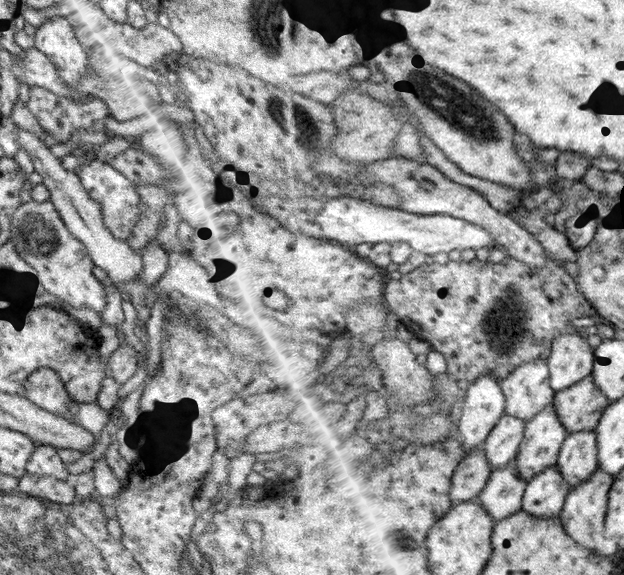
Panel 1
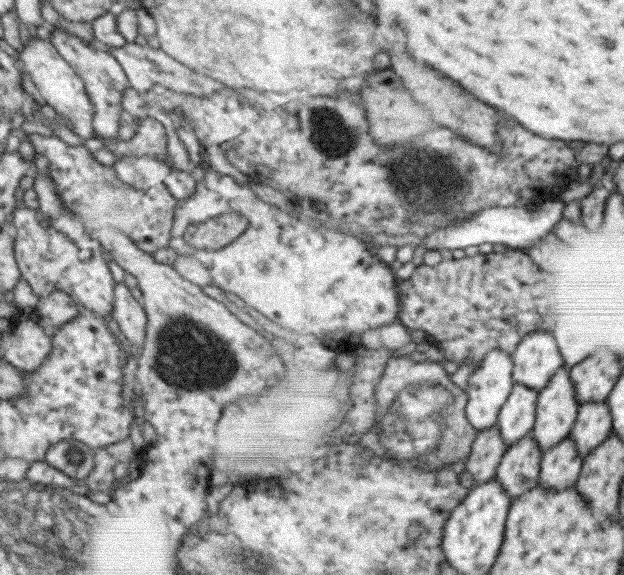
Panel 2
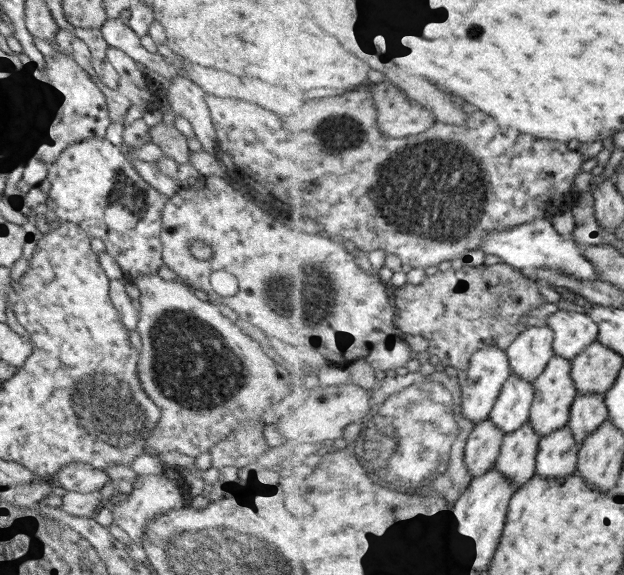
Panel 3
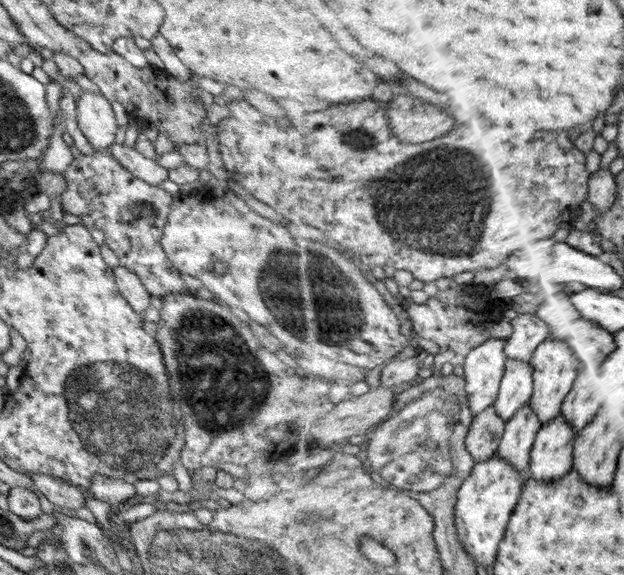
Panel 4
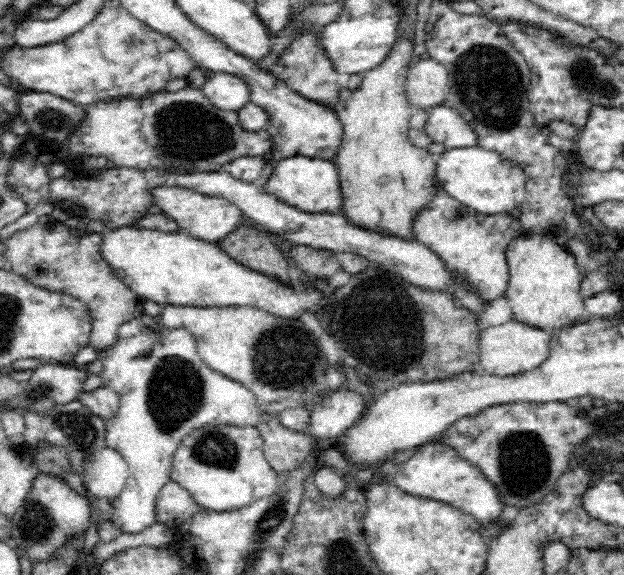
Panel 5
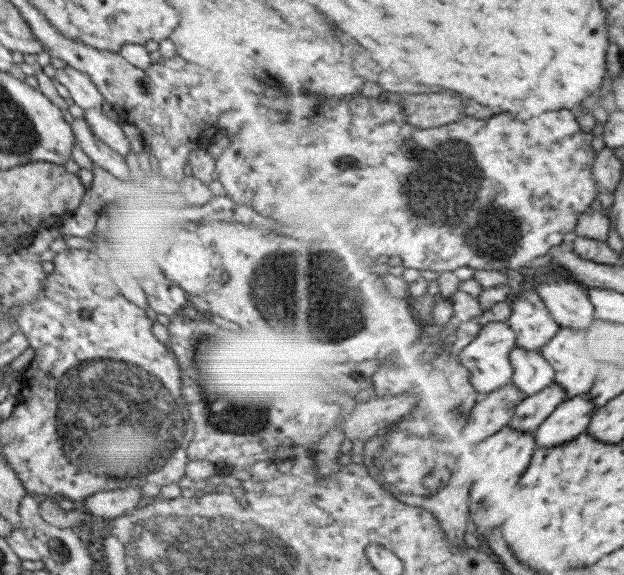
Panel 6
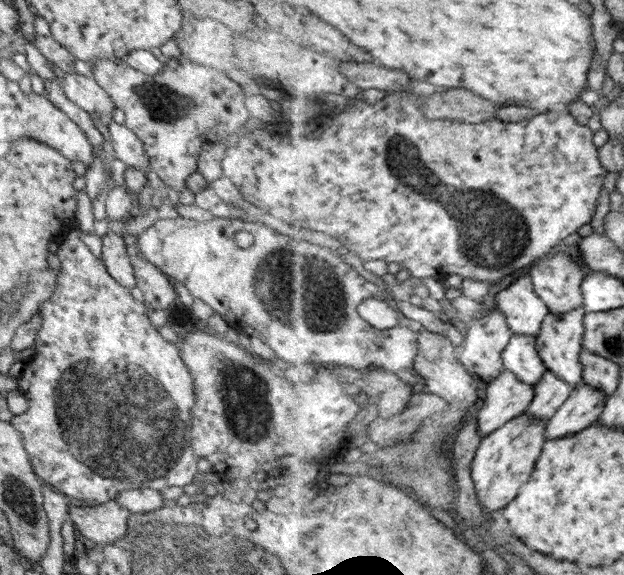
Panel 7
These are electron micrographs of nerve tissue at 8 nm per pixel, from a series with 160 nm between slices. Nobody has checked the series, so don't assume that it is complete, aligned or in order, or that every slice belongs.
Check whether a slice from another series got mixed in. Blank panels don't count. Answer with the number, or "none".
5

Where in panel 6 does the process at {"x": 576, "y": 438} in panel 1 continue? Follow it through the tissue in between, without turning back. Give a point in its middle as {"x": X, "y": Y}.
{"x": 613, "y": 380}

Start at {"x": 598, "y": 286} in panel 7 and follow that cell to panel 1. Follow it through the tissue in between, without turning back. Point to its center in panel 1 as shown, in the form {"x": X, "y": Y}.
{"x": 622, "y": 367}

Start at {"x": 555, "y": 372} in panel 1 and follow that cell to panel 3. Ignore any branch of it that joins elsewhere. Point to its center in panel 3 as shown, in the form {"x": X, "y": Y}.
{"x": 574, "y": 332}

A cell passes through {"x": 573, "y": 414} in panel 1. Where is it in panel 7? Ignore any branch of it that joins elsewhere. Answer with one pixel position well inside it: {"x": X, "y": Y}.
{"x": 612, "y": 334}

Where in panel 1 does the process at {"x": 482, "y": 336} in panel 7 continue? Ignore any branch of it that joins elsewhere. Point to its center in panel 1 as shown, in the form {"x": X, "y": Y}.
{"x": 486, "y": 401}

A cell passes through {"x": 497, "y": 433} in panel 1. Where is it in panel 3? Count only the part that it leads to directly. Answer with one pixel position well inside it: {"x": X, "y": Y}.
{"x": 512, "y": 411}

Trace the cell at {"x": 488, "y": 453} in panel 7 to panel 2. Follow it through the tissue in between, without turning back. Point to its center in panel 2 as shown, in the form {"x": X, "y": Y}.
{"x": 476, "y": 534}

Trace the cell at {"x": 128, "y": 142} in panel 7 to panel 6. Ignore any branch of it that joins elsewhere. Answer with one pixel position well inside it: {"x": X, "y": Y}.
{"x": 109, "y": 130}

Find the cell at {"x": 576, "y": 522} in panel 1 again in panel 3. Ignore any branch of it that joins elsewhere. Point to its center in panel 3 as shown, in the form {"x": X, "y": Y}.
{"x": 602, "y": 458}

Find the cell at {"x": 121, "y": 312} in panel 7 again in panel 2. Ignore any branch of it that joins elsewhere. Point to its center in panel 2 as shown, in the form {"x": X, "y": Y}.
{"x": 76, "y": 395}

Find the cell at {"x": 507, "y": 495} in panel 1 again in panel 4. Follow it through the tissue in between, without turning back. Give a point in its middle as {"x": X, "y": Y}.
{"x": 520, "y": 436}

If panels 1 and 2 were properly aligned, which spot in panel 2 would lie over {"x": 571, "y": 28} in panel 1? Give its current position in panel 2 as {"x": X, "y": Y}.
{"x": 575, "y": 39}

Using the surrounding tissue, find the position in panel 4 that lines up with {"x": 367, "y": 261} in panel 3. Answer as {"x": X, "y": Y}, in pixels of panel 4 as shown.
{"x": 368, "y": 269}

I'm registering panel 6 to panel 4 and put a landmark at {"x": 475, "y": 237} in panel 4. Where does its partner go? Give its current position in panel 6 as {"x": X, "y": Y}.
{"x": 482, "y": 223}

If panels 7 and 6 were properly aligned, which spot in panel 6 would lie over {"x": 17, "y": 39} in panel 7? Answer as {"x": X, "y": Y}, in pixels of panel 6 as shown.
{"x": 18, "y": 42}

